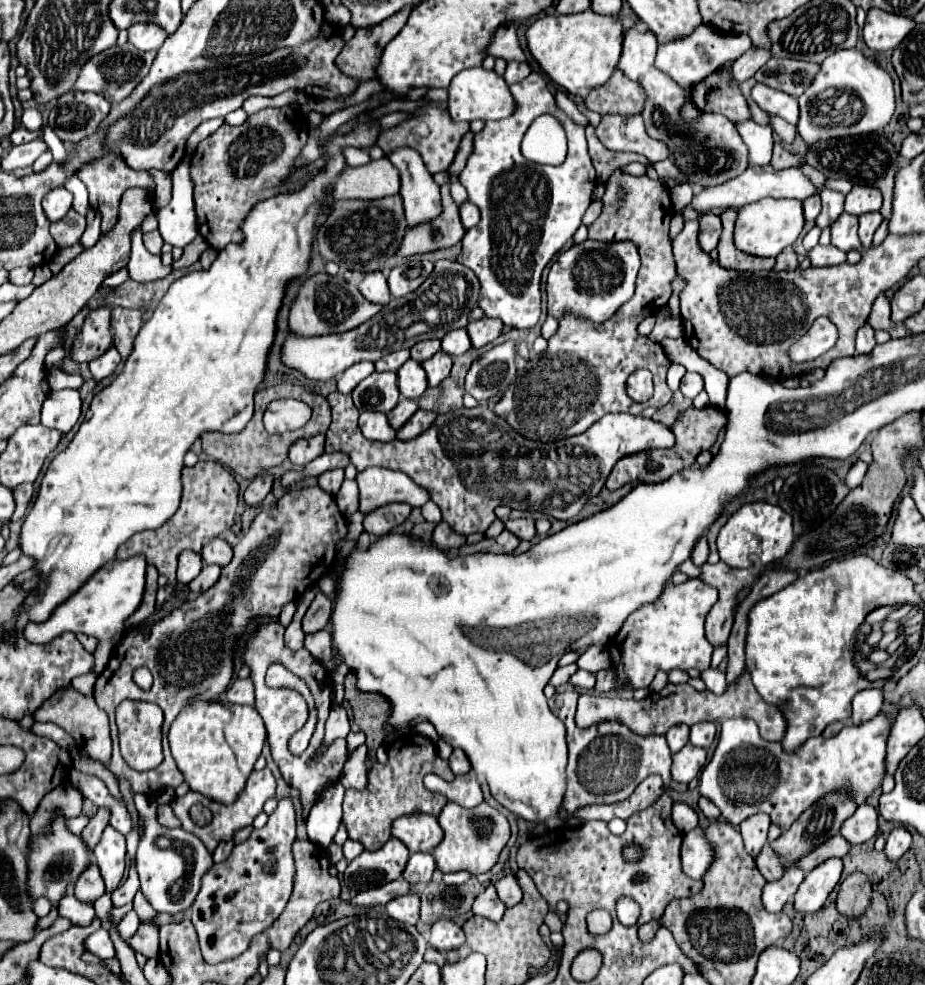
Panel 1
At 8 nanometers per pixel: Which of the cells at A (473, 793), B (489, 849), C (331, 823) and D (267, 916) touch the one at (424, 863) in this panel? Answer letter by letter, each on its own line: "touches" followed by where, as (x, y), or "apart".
A: apart
B: touches (434, 860)
C: apart
D: apart

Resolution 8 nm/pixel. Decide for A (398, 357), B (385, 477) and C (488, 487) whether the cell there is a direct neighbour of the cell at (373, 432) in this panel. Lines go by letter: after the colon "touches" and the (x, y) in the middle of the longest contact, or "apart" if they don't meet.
A: apart
B: apart
C: touches (368, 437)

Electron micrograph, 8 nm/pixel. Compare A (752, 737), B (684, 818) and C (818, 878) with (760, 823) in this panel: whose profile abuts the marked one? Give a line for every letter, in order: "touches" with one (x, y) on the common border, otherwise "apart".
A: touches (756, 813)
B: apart
C: apart

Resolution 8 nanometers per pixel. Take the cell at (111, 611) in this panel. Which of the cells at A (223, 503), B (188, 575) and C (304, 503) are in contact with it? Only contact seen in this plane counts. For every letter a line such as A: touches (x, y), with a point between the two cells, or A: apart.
A: touches (134, 555)
B: apart
C: touches (108, 661)

